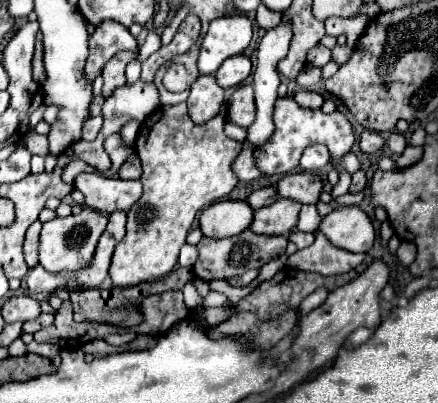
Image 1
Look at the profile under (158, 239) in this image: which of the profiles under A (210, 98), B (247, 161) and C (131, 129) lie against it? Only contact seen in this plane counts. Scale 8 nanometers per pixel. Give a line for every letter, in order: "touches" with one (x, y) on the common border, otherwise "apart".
A: touches (200, 123)
B: touches (234, 162)
C: touches (137, 134)

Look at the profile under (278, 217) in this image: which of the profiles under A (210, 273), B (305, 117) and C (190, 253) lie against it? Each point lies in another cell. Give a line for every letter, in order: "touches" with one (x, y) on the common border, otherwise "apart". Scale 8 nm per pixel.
A: touches (267, 234)
B: apart
C: apart

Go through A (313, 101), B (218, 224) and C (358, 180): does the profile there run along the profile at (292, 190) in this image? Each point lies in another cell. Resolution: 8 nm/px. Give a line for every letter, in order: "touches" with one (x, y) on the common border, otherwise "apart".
A: apart
B: apart
C: apart

